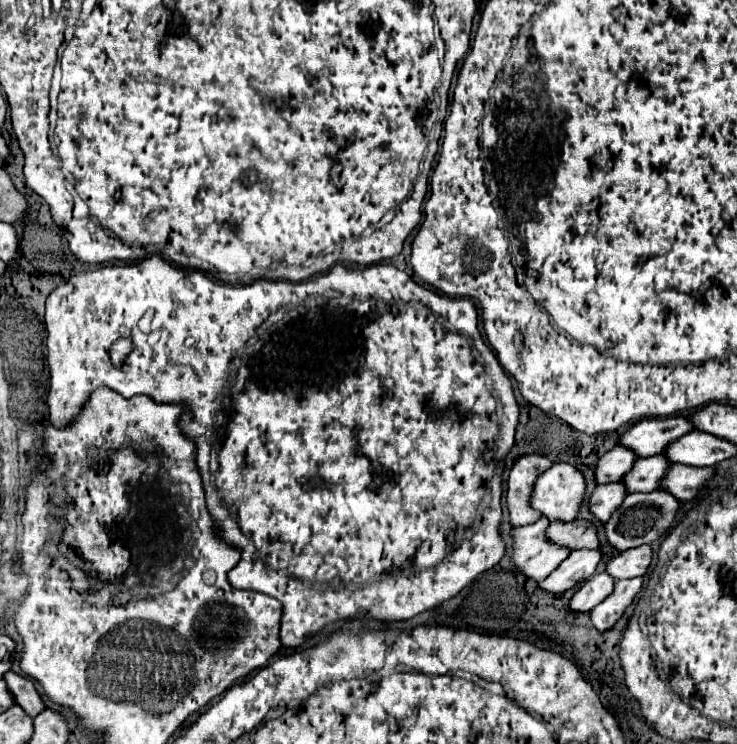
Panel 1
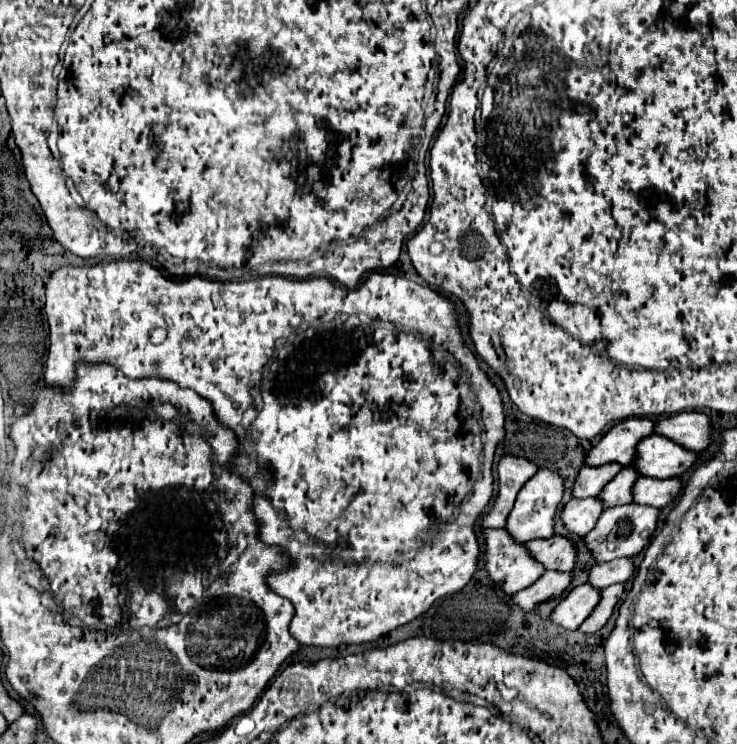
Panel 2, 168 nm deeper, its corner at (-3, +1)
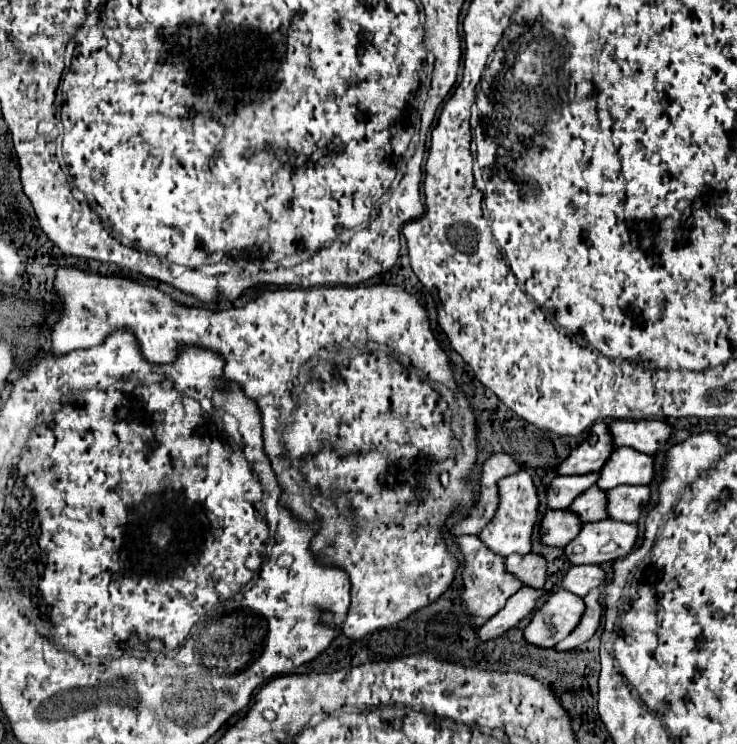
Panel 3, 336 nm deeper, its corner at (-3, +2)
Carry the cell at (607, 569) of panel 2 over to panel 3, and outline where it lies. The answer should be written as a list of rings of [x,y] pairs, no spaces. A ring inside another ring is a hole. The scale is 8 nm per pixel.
[[[588,564],[588,566],[572,566],[564,580],[562,580],[562,588],[570,590],[578,596],[588,594],[592,588],[598,588],[600,584],[604,584],[606,580],[606,570],[598,564]]]

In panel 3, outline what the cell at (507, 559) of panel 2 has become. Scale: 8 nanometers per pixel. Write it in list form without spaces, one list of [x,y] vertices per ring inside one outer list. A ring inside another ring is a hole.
[[[468,534],[468,536],[460,536],[456,538],[464,558],[466,558],[466,568],[464,568],[464,594],[462,600],[466,604],[466,610],[472,614],[470,624],[472,626],[482,626],[488,618],[492,618],[504,604],[506,600],[518,592],[522,588],[522,582],[514,576],[508,574],[506,564],[504,564],[504,556],[492,552],[488,546],[484,546],[484,542],[476,536],[476,534]]]

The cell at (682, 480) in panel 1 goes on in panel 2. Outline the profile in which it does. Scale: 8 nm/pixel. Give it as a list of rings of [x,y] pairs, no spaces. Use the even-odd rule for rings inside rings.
[[[650,477],[636,479],[636,483],[632,487],[634,503],[652,505],[656,509],[662,509],[674,501],[674,497],[680,493],[680,487],[682,487],[682,483],[674,477],[666,479],[666,481],[650,479]]]

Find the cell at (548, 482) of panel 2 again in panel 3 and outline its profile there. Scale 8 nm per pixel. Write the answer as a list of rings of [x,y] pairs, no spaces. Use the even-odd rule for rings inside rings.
[[[520,470],[518,474],[512,474],[510,478],[502,478],[500,482],[500,508],[494,516],[494,520],[480,532],[480,538],[486,546],[490,546],[494,552],[508,556],[512,552],[528,554],[532,550],[532,530],[538,524],[538,488],[534,486],[532,476],[526,470]]]

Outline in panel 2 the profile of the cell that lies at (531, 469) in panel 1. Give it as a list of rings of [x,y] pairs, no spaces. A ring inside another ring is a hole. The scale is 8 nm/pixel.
[[[504,455],[498,463],[498,497],[492,509],[488,511],[488,515],[484,515],[484,519],[480,521],[480,525],[482,527],[504,527],[506,517],[514,507],[514,499],[518,491],[536,471],[538,467],[530,463],[528,459]]]

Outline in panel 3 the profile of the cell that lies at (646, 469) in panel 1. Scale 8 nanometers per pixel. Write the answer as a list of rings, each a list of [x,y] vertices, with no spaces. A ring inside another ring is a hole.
[[[598,486],[588,488],[584,494],[580,494],[580,498],[576,498],[570,506],[570,510],[574,510],[576,514],[580,514],[582,522],[598,522],[608,518],[608,498],[606,492]]]

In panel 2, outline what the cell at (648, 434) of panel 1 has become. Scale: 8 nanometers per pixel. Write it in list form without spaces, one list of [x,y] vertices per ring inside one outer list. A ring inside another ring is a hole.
[[[650,419],[620,421],[586,453],[584,463],[588,467],[600,467],[606,463],[620,463],[622,467],[628,467],[634,461],[638,441],[652,435],[652,429],[654,421]]]

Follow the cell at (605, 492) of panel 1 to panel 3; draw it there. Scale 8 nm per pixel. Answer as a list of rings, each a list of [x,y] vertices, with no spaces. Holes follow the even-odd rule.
[[[562,508],[562,510],[548,510],[544,514],[544,520],[540,522],[542,526],[542,542],[550,546],[560,546],[564,548],[568,542],[572,542],[582,528],[582,520],[576,512]]]

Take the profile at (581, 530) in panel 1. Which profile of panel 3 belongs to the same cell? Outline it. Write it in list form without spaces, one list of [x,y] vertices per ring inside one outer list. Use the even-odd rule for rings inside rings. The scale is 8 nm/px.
[[[528,552],[528,554],[510,554],[506,558],[508,572],[516,574],[524,582],[524,586],[542,588],[548,580],[548,560],[542,554]]]

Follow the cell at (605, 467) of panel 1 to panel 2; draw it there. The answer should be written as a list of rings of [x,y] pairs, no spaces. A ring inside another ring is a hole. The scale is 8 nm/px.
[[[608,463],[602,467],[582,467],[574,479],[572,497],[574,499],[596,497],[618,471],[620,471],[618,463]]]

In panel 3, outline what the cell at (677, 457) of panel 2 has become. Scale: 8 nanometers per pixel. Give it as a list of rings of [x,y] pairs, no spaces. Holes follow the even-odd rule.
[[[630,446],[616,448],[608,466],[600,470],[600,480],[596,486],[602,490],[612,490],[620,484],[650,484],[654,480],[654,456],[638,452]]]

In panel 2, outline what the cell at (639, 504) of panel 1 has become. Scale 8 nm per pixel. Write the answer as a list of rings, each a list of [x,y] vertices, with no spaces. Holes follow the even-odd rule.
[[[636,503],[604,509],[596,527],[584,537],[584,543],[586,543],[588,551],[592,553],[594,561],[612,561],[618,557],[634,557],[636,553],[640,553],[650,543],[652,533],[656,531],[658,513],[660,513],[660,509],[656,509],[656,507],[646,507],[646,505],[640,507]],[[608,543],[616,543],[616,549],[610,551]]]

